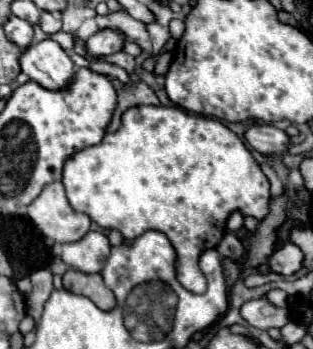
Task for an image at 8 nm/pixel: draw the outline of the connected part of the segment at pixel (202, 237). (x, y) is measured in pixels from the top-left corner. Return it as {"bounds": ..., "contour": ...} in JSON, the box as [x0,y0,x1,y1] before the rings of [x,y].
{"bounds":[61,106,271,294],"contour":[[[133,106],[125,110],[117,132],[105,134],[97,146],[79,150],[65,160],[61,182],[73,210],[85,212],[101,228],[119,230],[125,244],[131,244],[147,230],[163,232],[177,252],[177,280],[195,294],[203,294],[207,288],[205,276],[197,264],[199,256],[203,250],[219,244],[229,214],[241,210],[243,216],[263,220],[271,200],[269,180],[239,136],[219,120],[193,116],[177,106]]]}

